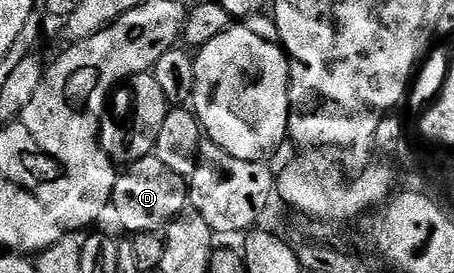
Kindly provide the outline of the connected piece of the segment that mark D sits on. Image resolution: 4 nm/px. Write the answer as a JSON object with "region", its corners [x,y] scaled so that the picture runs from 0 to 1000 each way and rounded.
{"region":[[[335,564],[282,601],[260,637],[244,733],[244,773],[258,784],[267,832],[282,853],[344,846],[372,828],[388,788],[410,769],[416,736],[416,678],[410,645],[377,634],[359,590]]]}

